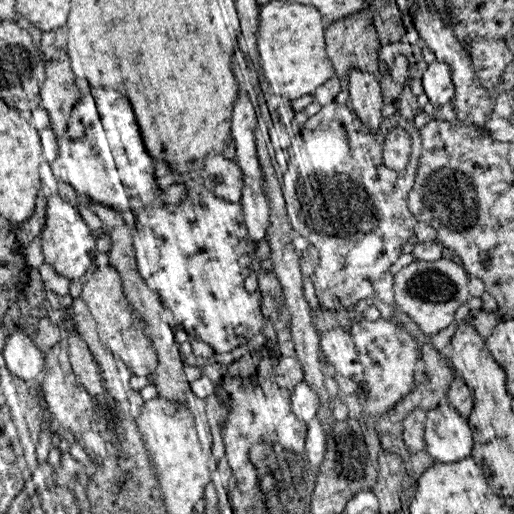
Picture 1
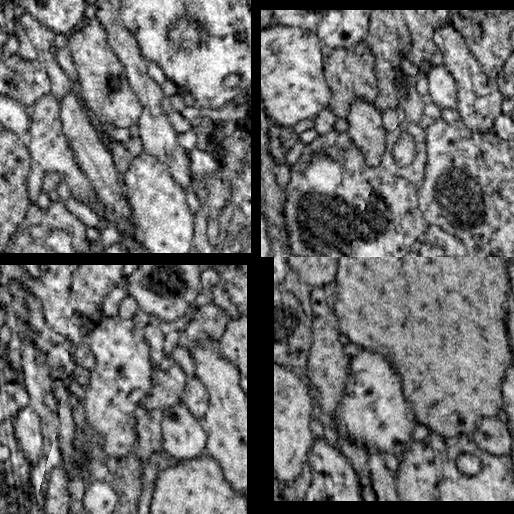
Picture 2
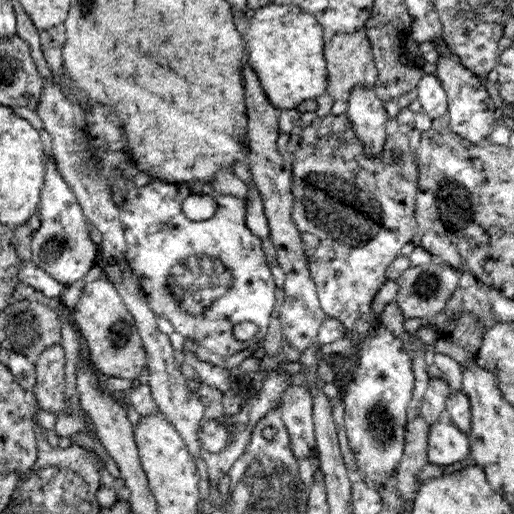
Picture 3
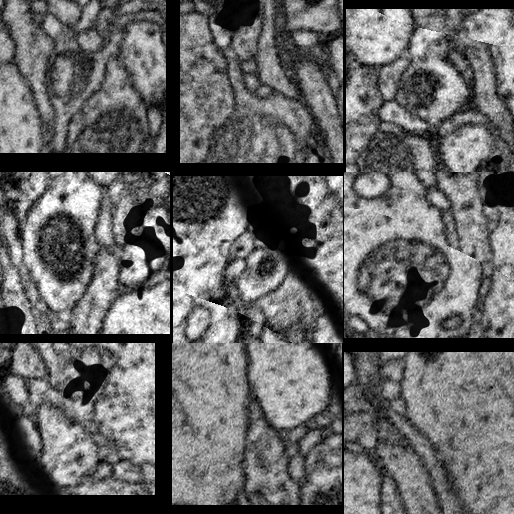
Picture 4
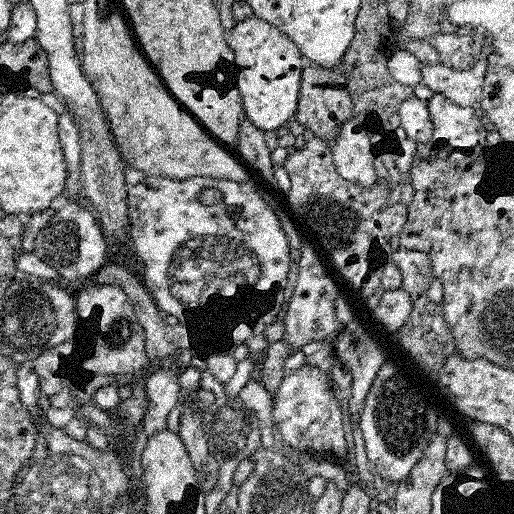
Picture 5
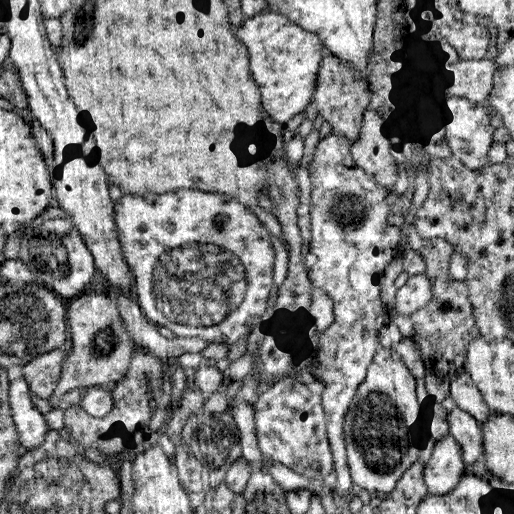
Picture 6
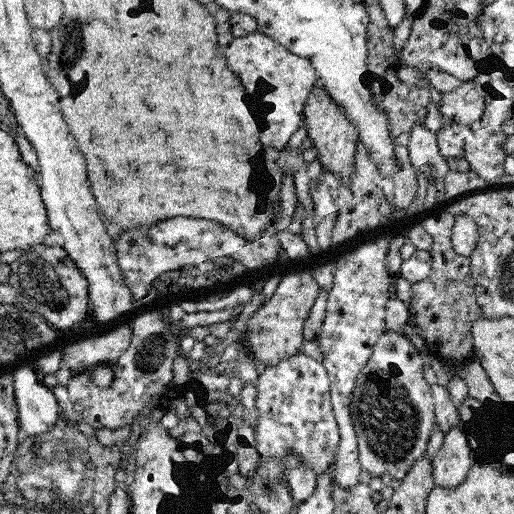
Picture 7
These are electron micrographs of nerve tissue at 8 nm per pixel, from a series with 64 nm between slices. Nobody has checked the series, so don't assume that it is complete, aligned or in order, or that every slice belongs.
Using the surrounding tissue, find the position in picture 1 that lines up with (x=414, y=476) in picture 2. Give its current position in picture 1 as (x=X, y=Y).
(x=145, y=220)

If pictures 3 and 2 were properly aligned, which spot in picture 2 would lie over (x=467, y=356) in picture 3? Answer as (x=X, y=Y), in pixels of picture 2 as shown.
(x=203, y=351)

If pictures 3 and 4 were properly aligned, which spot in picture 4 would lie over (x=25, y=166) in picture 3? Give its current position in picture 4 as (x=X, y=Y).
(x=364, y=505)

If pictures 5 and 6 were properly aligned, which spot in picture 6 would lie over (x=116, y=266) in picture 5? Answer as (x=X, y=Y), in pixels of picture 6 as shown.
(x=104, y=275)

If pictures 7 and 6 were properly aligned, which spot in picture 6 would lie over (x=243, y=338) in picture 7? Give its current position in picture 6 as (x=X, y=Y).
(x=237, y=365)

